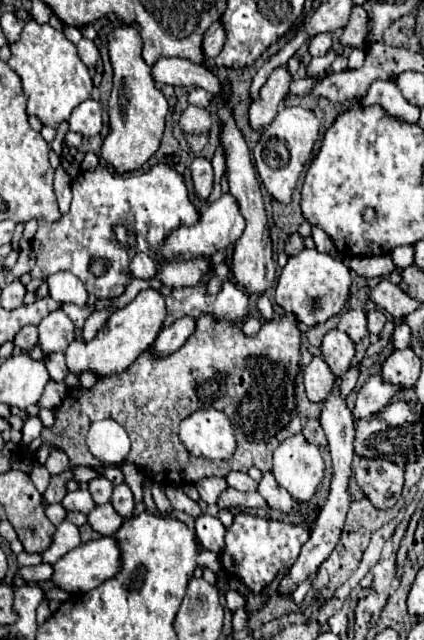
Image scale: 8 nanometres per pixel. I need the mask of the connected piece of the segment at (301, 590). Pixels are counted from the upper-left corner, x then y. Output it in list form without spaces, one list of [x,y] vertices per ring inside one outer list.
[[[316,574],[314,576],[310,576],[308,580],[304,580],[296,590],[294,590],[294,594],[292,594],[292,600],[296,602],[296,604],[300,604],[302,600],[304,600],[304,596],[308,594],[308,590],[312,588],[312,582],[314,582],[314,578],[316,578]]]

